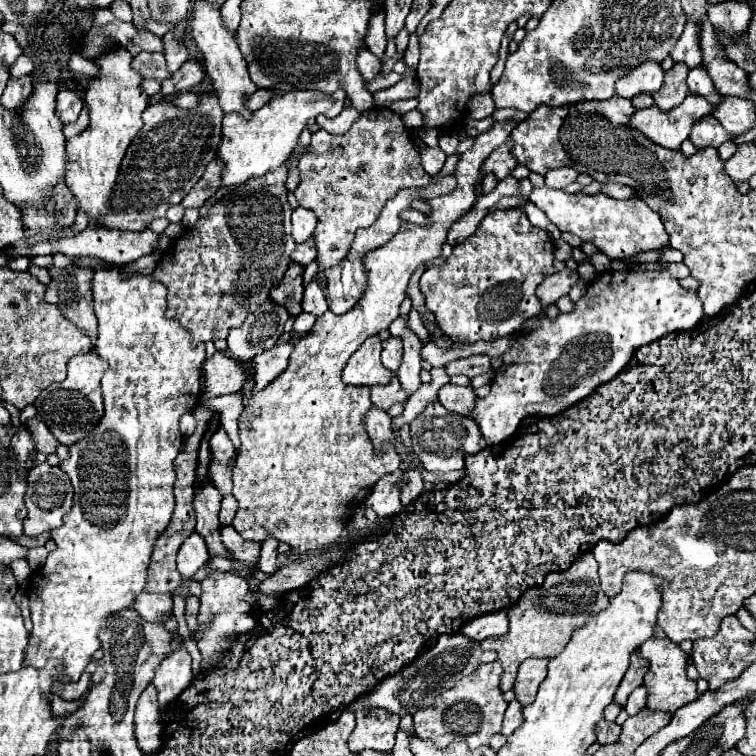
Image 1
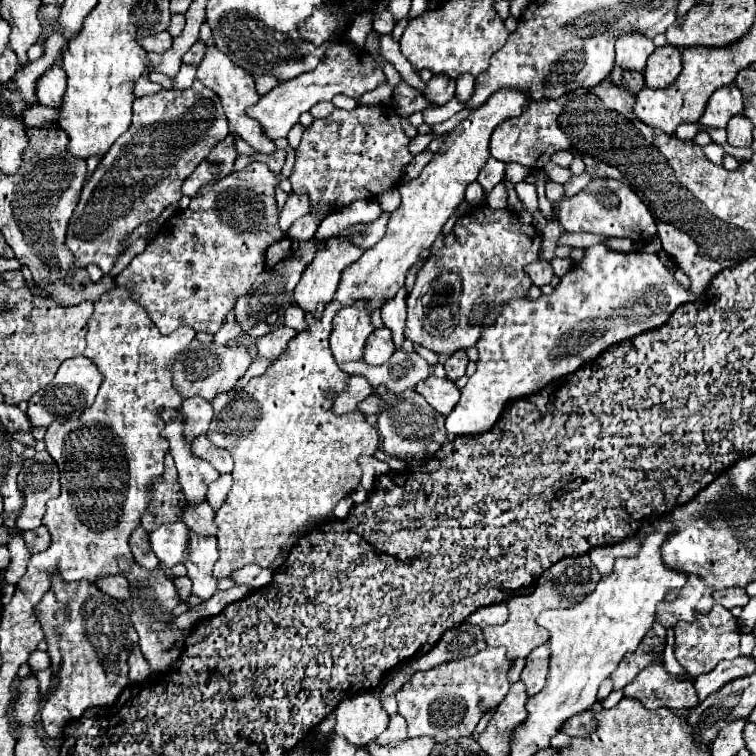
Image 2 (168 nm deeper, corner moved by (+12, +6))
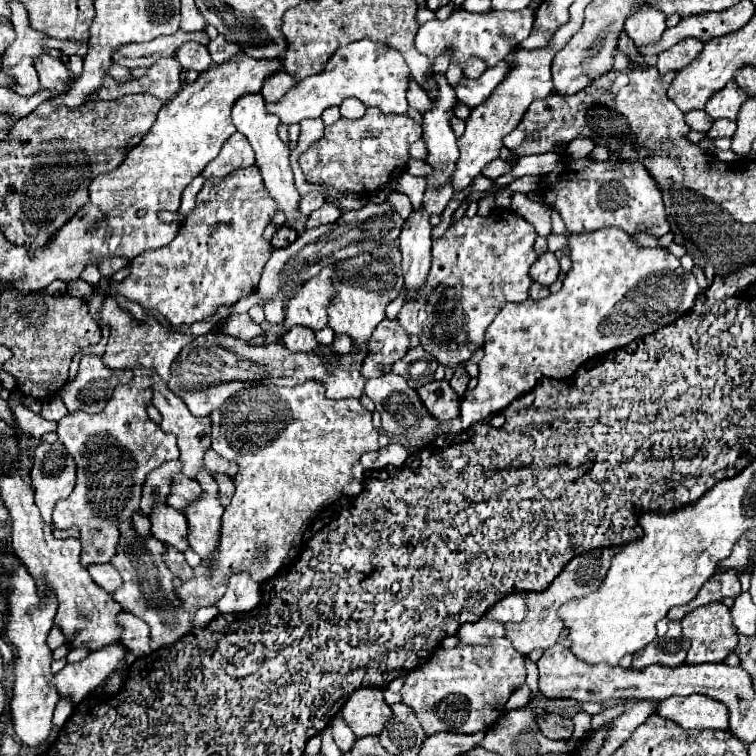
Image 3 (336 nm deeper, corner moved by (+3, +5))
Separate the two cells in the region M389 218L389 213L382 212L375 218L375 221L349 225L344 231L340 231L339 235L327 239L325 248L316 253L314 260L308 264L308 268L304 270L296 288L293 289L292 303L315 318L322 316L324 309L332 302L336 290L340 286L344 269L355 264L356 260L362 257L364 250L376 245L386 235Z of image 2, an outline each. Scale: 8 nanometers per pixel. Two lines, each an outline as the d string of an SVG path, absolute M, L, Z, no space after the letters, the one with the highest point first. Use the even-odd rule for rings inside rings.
M382 212L375 221L349 225L344 231L340 231L339 237L348 237L353 245L363 250L369 249L386 235L389 218L389 213Z
M339 235L327 239L327 244L322 251L316 253L314 260L308 264L308 268L304 270L300 281L293 289L292 303L295 303L300 310L313 315L315 318L322 316L324 309L332 302L344 269L349 265L355 264L364 253L357 245L353 245L348 237L339 237Z

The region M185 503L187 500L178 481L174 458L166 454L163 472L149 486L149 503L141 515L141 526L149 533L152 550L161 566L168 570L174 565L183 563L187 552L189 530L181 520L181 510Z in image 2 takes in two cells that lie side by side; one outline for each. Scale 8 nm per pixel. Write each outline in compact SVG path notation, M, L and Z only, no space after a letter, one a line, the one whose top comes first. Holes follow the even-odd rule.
M166 454L163 472L149 486L149 503L141 515L141 526L152 533L160 525L181 521L185 503L174 458Z
M182 520L160 525L158 529L149 533L149 538L152 550L163 568L169 570L174 565L183 563L189 530Z

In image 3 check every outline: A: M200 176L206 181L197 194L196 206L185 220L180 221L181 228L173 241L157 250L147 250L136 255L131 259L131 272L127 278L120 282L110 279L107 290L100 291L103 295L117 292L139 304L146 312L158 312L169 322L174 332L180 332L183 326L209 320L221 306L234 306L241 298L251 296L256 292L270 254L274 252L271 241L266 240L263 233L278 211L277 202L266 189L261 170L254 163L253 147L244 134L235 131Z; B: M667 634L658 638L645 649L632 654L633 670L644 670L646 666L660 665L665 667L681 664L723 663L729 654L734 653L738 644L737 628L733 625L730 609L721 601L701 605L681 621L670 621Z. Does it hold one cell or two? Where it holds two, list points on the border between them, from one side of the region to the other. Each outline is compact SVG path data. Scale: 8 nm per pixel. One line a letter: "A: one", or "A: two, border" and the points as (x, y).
A: two, border (253, 163), (246, 167), (240, 167), (225, 177), (206, 179)
B: two, border (680, 621), (681, 632), (689, 642), (684, 663)

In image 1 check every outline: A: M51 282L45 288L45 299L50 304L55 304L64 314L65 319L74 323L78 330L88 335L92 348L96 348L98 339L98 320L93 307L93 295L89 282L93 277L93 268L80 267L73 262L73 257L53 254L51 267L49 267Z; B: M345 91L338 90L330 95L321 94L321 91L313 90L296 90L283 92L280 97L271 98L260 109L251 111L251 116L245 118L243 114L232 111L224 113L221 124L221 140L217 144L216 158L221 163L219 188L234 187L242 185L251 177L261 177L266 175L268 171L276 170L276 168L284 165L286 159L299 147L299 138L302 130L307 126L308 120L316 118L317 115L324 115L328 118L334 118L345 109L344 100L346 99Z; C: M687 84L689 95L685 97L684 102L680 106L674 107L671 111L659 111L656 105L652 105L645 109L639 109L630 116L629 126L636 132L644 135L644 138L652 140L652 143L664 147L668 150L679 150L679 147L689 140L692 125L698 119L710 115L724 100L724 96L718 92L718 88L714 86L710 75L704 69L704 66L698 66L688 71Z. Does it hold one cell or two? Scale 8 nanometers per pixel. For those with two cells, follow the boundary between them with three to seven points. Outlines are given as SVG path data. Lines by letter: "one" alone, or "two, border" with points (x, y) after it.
A: one
B: one
C: two, border (690, 92), (703, 96), (715, 107)

